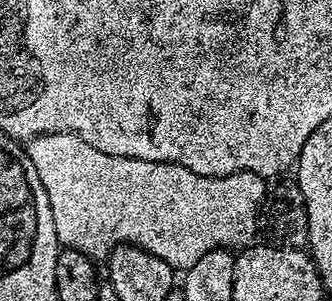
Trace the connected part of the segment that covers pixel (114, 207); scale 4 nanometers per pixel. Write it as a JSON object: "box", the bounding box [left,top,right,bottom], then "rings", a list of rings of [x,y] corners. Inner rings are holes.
{"box":[25,133,268,269],"rings":[[[72,133],[38,135],[25,144],[26,156],[40,173],[40,185],[48,193],[56,237],[63,248],[79,251],[95,261],[105,260],[115,247],[137,245],[160,257],[169,267],[185,269],[200,257],[219,249],[241,249],[255,242],[260,216],[267,200],[268,183],[251,171],[237,171],[220,177],[204,177],[175,163],[153,163],[132,157],[100,153],[88,141]]]}

